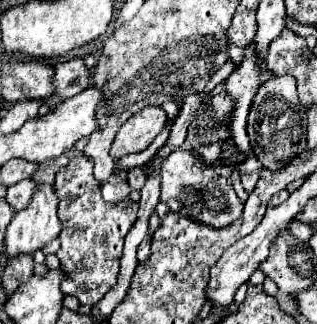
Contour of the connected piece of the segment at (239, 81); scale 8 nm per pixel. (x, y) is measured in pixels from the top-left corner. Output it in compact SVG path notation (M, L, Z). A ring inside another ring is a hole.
M253 44L245 46L245 58L241 66L225 80L225 88L229 92L229 98L235 100L233 116L229 118L229 130L235 136L235 142L241 150L247 150L247 158L251 158L249 138L247 138L247 114L251 108L251 100L257 92L257 88L263 82L263 74L267 74L267 68L257 66L257 56L253 52Z

